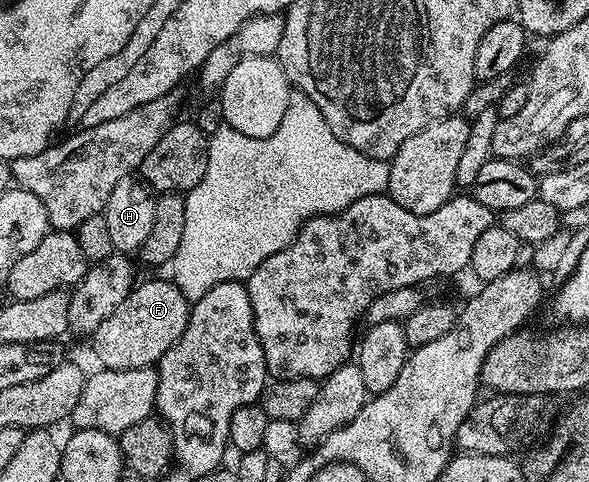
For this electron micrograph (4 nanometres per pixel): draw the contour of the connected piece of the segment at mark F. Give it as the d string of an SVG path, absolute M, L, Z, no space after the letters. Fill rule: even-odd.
M172 279L137 283L111 315L91 334L93 349L106 369L147 369L183 335L191 303Z

